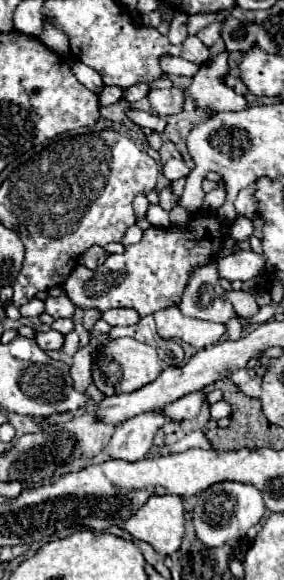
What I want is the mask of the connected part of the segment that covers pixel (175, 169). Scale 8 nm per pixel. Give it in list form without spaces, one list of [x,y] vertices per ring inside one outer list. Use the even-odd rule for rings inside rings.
[[[169,158],[163,166],[163,176],[167,180],[179,180],[179,178],[185,178],[189,174],[189,166],[183,162],[183,158]]]

